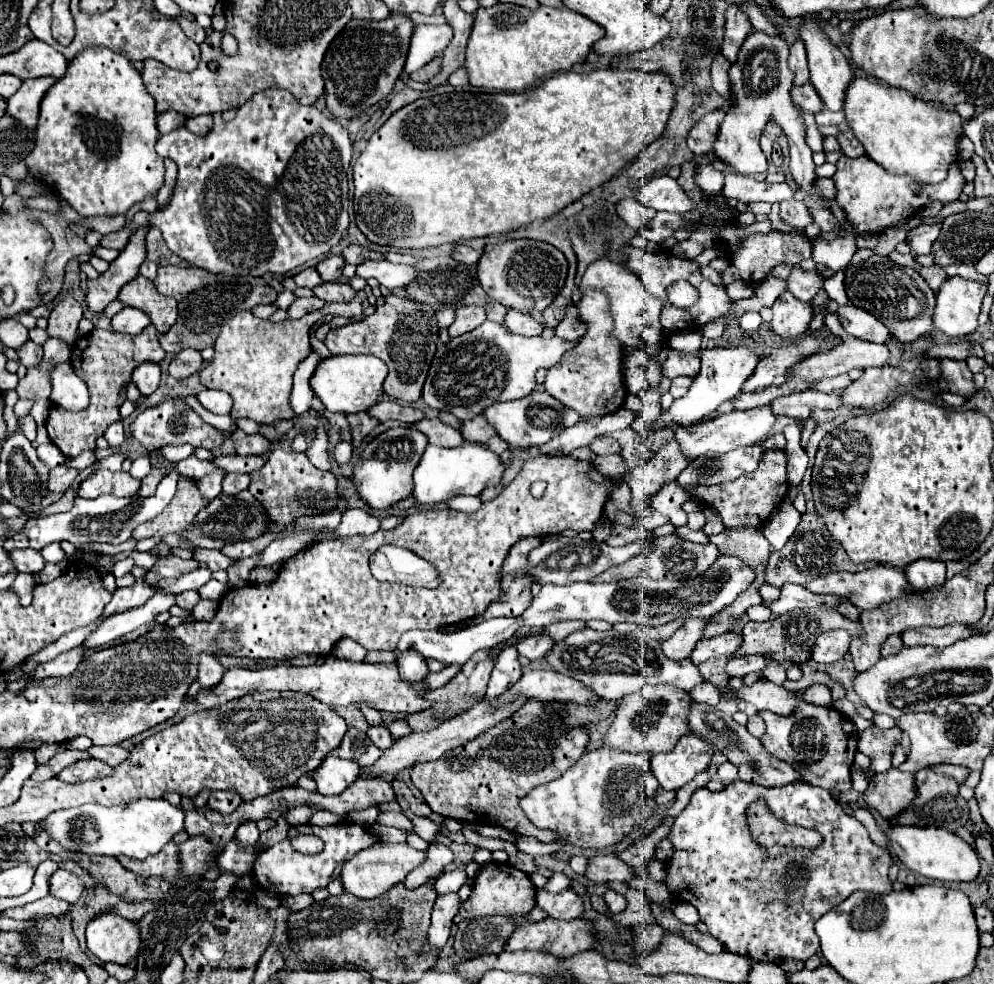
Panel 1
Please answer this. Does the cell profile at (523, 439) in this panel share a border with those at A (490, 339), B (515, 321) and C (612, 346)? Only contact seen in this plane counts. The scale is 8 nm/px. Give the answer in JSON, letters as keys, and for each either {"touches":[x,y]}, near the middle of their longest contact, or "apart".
{"A":{"touches":[507,400]},"B":"apart","C":{"touches":[564,404]}}

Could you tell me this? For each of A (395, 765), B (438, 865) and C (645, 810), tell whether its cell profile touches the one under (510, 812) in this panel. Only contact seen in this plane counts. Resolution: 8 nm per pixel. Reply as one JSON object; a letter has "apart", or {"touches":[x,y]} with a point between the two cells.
{"A":{"touches":[468,741]},"B":"apart","C":{"touches":[538,786]}}

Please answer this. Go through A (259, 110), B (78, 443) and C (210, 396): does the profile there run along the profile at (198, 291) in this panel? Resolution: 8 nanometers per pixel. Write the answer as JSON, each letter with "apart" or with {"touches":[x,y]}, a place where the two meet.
{"A":{"touches":[222,273]},"B":{"touches":[161,345]},"C":"apart"}

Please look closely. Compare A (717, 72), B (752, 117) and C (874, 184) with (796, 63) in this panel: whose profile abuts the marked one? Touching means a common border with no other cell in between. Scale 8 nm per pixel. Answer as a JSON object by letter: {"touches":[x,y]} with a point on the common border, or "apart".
{"A":"apart","B":{"touches":[788,65]},"C":"apart"}

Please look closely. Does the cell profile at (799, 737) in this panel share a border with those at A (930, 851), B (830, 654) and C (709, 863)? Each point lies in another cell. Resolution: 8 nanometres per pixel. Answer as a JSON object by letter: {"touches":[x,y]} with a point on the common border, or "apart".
{"A":"apart","B":"apart","C":{"touches":[819,786]}}

